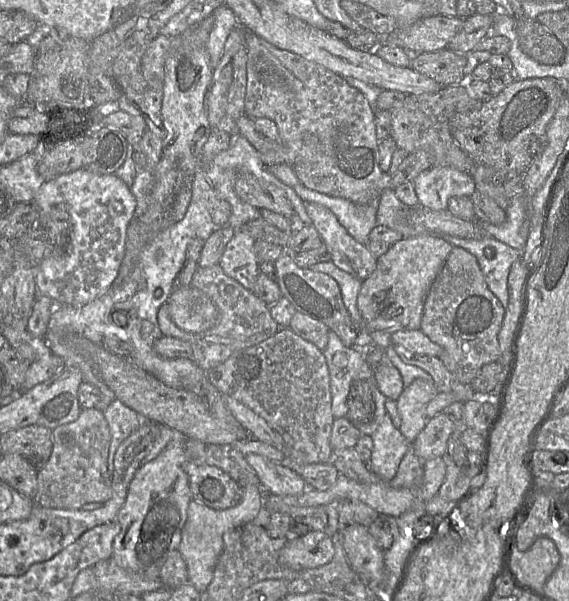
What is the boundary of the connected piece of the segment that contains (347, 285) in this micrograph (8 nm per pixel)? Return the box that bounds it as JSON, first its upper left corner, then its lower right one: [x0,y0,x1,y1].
[310,260,363,330]

